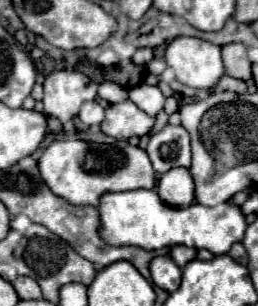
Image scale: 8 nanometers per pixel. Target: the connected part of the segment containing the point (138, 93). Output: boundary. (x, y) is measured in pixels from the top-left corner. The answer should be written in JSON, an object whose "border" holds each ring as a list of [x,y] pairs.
{"border":[[[140,84],[130,90],[130,100],[150,116],[156,116],[164,108],[164,94],[158,86]]]}

